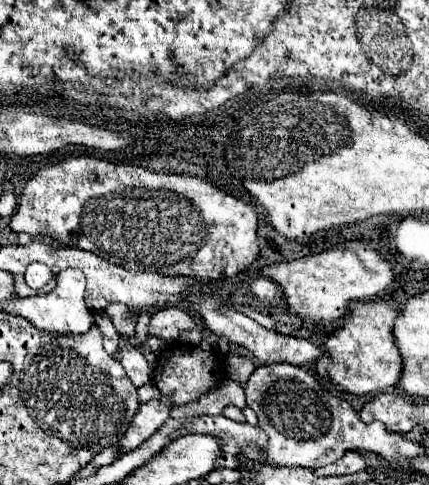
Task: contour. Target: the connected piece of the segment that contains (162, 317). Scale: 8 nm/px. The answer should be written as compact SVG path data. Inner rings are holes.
M165 307L165 309L159 309L151 323L149 323L149 331L147 335L149 337L159 337L167 343L173 343L179 339L179 335L187 329L191 329L195 325L195 317L193 315L187 315L185 311L181 311L179 307Z

